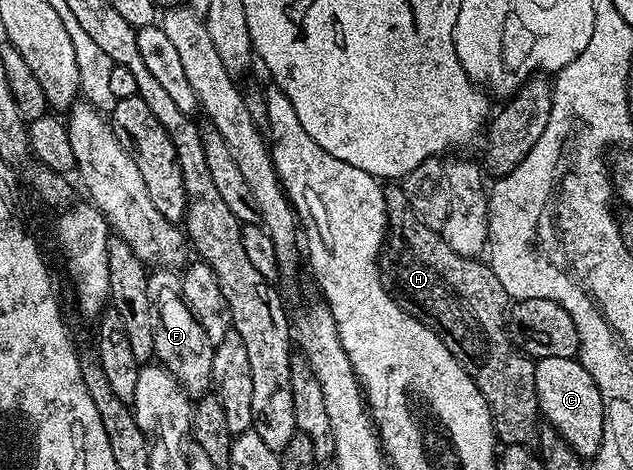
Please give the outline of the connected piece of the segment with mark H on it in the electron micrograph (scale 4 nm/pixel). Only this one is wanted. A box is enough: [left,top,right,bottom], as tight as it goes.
[378,184,542,447]

